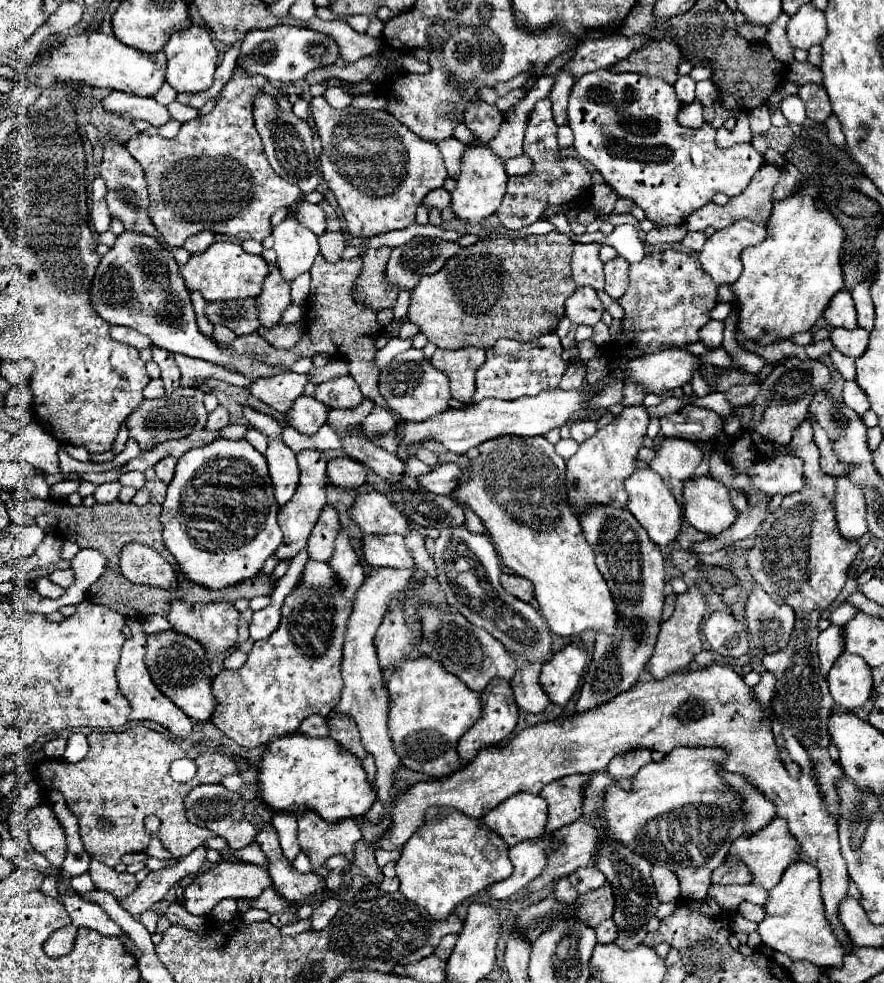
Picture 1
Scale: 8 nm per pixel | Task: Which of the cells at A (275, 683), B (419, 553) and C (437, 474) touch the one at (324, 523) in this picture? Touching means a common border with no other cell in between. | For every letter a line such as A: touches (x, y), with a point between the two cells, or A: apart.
A: touches (318, 561)
B: apart
C: apart

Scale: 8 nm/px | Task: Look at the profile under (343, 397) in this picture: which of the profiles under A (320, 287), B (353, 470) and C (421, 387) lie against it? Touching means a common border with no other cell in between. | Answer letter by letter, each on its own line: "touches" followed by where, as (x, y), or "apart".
A: touches (356, 384)
B: apart
C: apart

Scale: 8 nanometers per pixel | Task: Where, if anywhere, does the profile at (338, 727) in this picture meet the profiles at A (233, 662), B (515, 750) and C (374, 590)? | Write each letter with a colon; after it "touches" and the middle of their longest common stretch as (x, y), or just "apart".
A: apart
B: apart
C: touches (357, 729)

